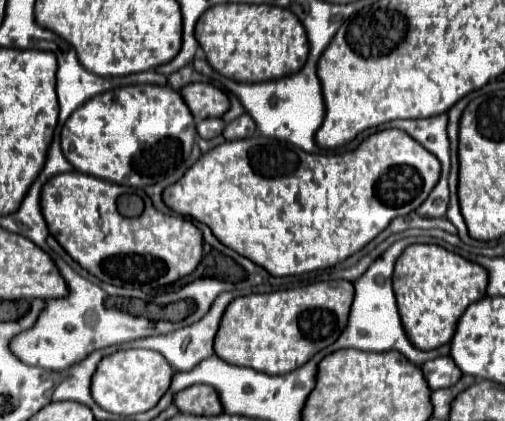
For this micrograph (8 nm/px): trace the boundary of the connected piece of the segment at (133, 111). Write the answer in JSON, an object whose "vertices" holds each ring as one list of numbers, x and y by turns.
{"vertices":[[129,85,83,103,61,131,61,151,75,171,143,189,175,171,191,153,197,131,191,111,169,85]]}

